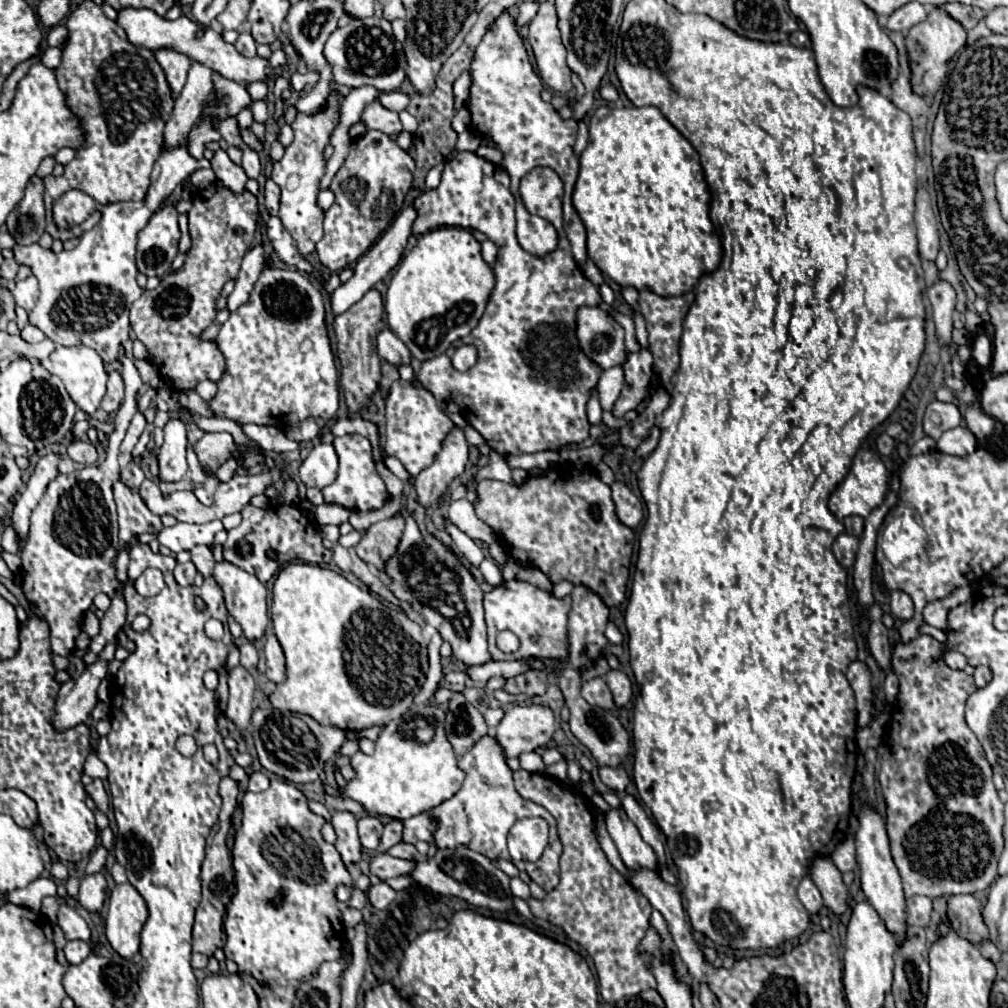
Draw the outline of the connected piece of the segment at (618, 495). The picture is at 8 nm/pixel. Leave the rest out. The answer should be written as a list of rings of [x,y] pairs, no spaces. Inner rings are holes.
[[[613,482],[610,488],[612,500],[617,506],[619,520],[629,528],[639,526],[639,522],[643,520],[643,506],[641,506],[639,498],[623,482]]]

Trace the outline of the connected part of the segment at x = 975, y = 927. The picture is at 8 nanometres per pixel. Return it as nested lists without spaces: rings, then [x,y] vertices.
[[[969,894],[963,896],[951,896],[947,904],[947,916],[951,920],[951,926],[961,934],[967,936],[967,940],[979,944],[983,938],[989,936],[987,926],[981,918],[981,904]]]

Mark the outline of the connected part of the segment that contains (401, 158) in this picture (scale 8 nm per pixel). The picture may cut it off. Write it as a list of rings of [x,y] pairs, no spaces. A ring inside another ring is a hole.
[[[369,130],[359,140],[351,142],[351,154],[335,174],[329,190],[335,194],[335,204],[325,212],[325,236],[317,242],[319,262],[331,270],[341,272],[361,258],[387,224],[395,218],[411,188],[415,160],[399,144],[377,130]]]

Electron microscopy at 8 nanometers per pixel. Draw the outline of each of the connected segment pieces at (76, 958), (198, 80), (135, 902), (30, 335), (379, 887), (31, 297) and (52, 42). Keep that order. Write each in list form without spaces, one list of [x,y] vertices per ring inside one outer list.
[[[69,940],[63,952],[65,952],[65,958],[71,964],[79,964],[79,962],[83,962],[89,956],[91,950],[89,950],[89,944],[83,942],[83,940]]]
[[[193,62],[187,84],[175,102],[171,120],[167,122],[165,144],[175,146],[187,138],[187,130],[197,124],[203,112],[203,98],[213,90],[213,70],[205,64]]]
[[[119,884],[109,894],[105,934],[113,950],[123,958],[139,952],[139,932],[147,920],[147,906],[141,894],[129,884]]]
[[[27,324],[27,326],[23,328],[23,332],[21,332],[21,338],[23,338],[25,342],[29,342],[29,344],[35,344],[35,342],[41,342],[41,340],[45,338],[45,334],[43,334],[39,328]]]
[[[379,882],[375,886],[369,888],[367,896],[369,896],[369,902],[375,906],[375,908],[387,908],[393,900],[395,900],[395,890],[389,888],[385,882]]]
[[[31,274],[25,280],[17,280],[17,286],[13,290],[13,298],[17,306],[23,306],[27,312],[35,306],[35,300],[39,296],[39,286],[37,286],[37,278]]]
[[[63,24],[55,26],[47,34],[46,41],[49,47],[62,47],[67,39],[68,30]]]

